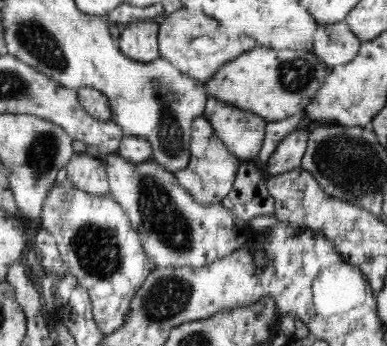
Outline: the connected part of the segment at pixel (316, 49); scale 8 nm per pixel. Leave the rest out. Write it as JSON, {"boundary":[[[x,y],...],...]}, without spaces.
{"boundary":[[[344,21],[318,25],[313,36],[311,52],[329,68],[353,61],[360,50],[360,40]]]}

